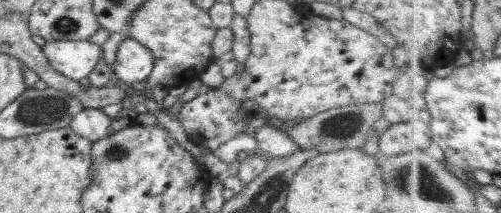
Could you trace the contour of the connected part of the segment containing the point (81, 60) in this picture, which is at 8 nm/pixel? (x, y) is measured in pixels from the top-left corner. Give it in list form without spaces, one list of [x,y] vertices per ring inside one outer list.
[[[88,40],[40,42],[50,65],[67,79],[86,82],[89,73],[101,60],[101,45]]]

